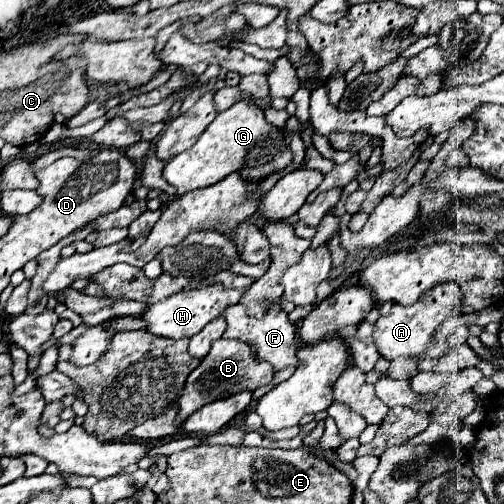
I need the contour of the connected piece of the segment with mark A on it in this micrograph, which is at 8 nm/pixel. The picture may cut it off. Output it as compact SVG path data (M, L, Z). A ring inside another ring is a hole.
M440 283L432 289L428 289L414 305L400 305L394 303L386 315L380 315L374 329L374 345L378 353L392 361L396 357L412 357L416 359L430 343L432 335L436 333L438 325L444 323L448 317L452 317L458 311L458 305L462 301L462 293L458 289L458 283Z

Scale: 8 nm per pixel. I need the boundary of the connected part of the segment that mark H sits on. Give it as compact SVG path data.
M210 285L206 289L182 291L178 295L168 297L166 301L148 305L146 311L140 315L140 319L146 321L146 329L152 335L166 337L166 339L182 339L182 337L188 337L190 339L196 333L200 333L212 319L220 317L228 305L238 303L244 291L246 289L222 289L220 285Z

